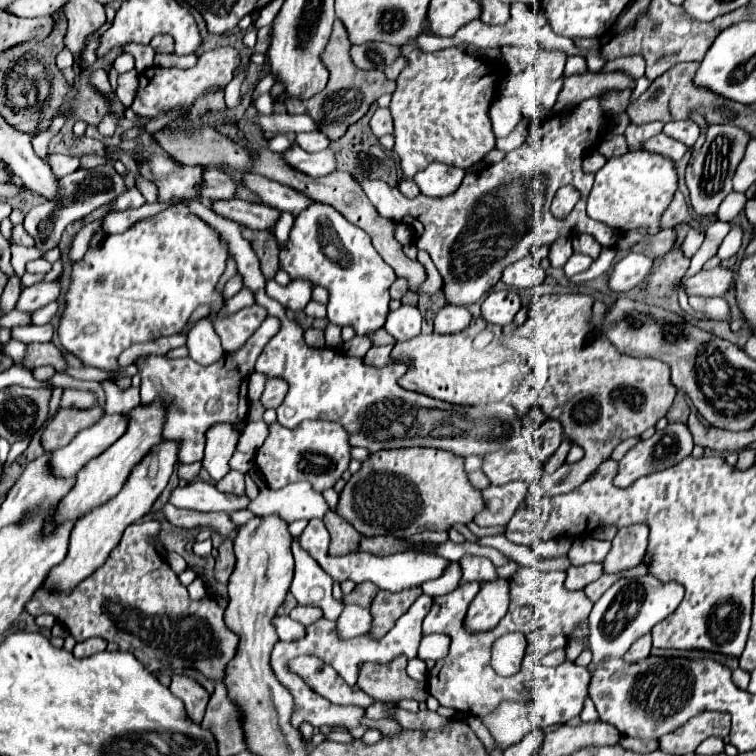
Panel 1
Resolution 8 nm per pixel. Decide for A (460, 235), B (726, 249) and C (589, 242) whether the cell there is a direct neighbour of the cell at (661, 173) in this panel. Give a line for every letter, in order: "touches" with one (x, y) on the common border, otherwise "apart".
A: touches (592, 218)
B: apart
C: apart

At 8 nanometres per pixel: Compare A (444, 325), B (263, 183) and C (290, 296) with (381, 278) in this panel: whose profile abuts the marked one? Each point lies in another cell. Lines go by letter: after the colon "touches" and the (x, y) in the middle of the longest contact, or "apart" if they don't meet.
A: apart
B: touches (304, 210)
C: touches (304, 278)

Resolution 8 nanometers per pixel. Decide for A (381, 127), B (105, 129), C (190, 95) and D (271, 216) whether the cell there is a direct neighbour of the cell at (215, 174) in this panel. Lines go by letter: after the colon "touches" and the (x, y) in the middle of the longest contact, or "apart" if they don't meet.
A: apart
B: apart
C: apart
D: touches (221, 199)

